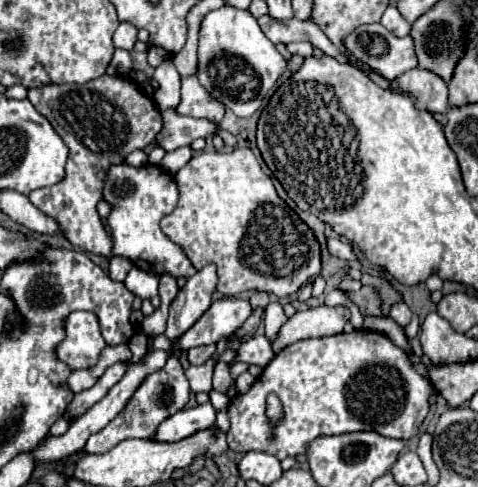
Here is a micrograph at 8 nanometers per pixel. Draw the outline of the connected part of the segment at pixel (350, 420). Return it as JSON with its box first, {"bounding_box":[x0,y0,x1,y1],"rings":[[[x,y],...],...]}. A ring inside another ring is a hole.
{"bounding_box":[228,329,434,461],"rings":[[[360,329],[360,331],[338,333],[338,335],[322,337],[322,339],[304,339],[304,341],[292,343],[292,345],[284,347],[280,353],[276,353],[276,357],[266,365],[266,369],[264,369],[262,375],[256,379],[256,383],[250,387],[250,391],[244,393],[244,395],[236,395],[236,397],[230,401],[230,405],[228,405],[228,417],[230,417],[232,427],[230,427],[230,431],[228,431],[228,447],[230,447],[232,451],[238,451],[238,453],[246,453],[246,451],[250,451],[250,449],[252,449],[252,451],[264,451],[264,453],[270,453],[270,455],[274,455],[274,457],[278,457],[278,459],[282,461],[282,459],[286,459],[286,457],[296,457],[298,453],[306,453],[308,445],[310,445],[316,437],[320,437],[320,435],[340,435],[340,433],[354,433],[354,431],[378,431],[378,433],[384,435],[384,437],[394,437],[394,439],[408,441],[410,437],[414,437],[414,435],[418,433],[424,417],[428,415],[428,411],[430,411],[430,397],[432,397],[432,395],[434,395],[434,387],[430,385],[430,381],[428,381],[426,377],[422,377],[422,375],[412,367],[412,363],[408,361],[408,355],[406,355],[400,347],[396,347],[386,335],[382,335],[382,333],[378,333],[378,331]],[[268,393],[276,393],[276,395],[280,397],[280,401],[282,401],[282,405],[284,405],[284,413],[286,413],[284,419],[282,419],[282,423],[280,423],[276,429],[272,429],[272,427],[268,425],[268,419],[266,419],[266,413],[264,413],[264,411],[266,411],[266,395],[268,395]],[[270,433],[274,433],[274,439],[272,439],[272,441],[268,439]]]}

